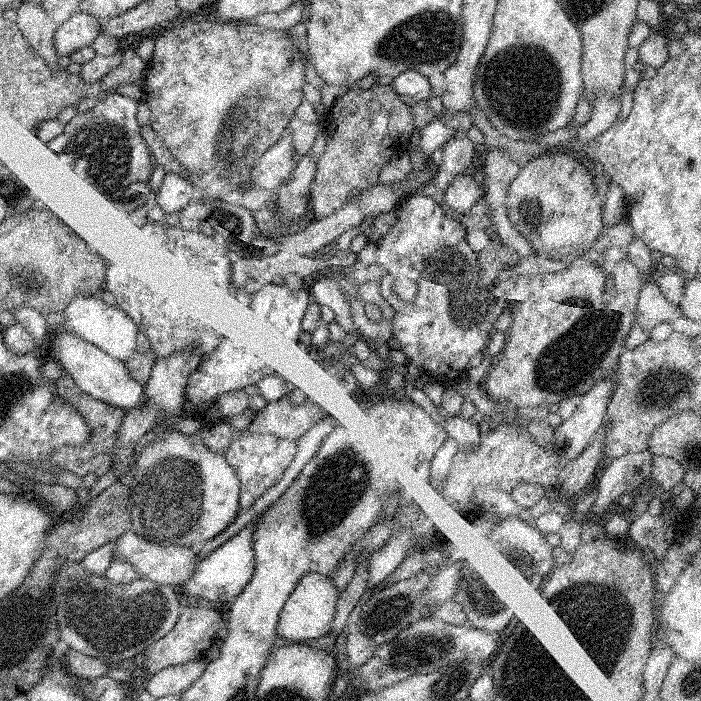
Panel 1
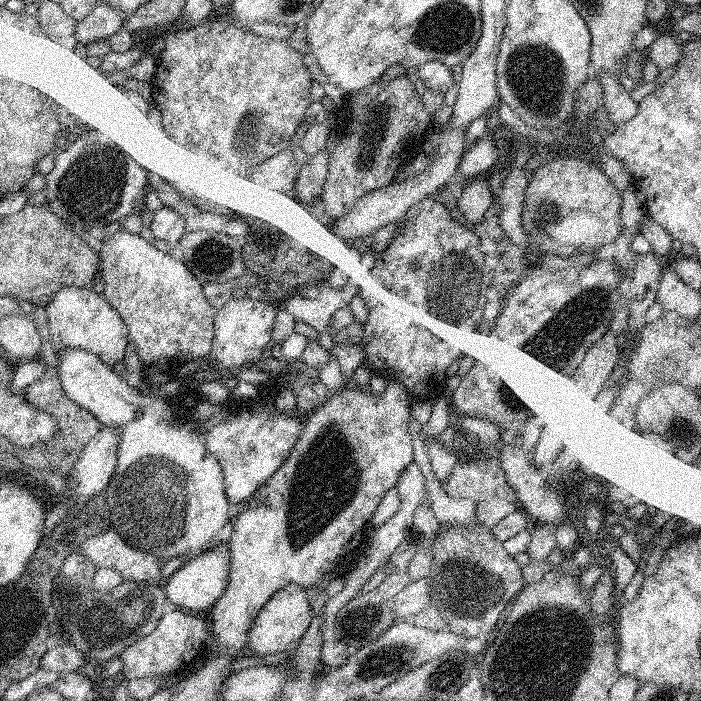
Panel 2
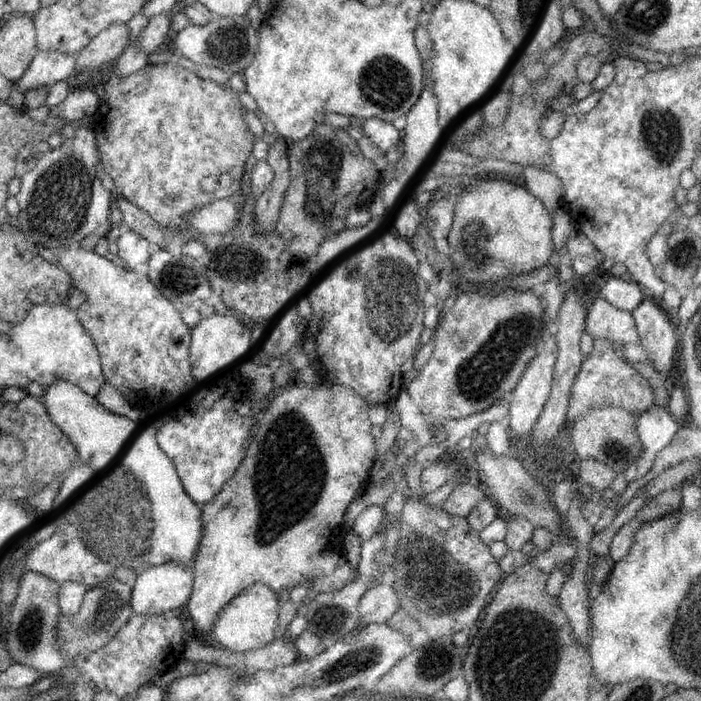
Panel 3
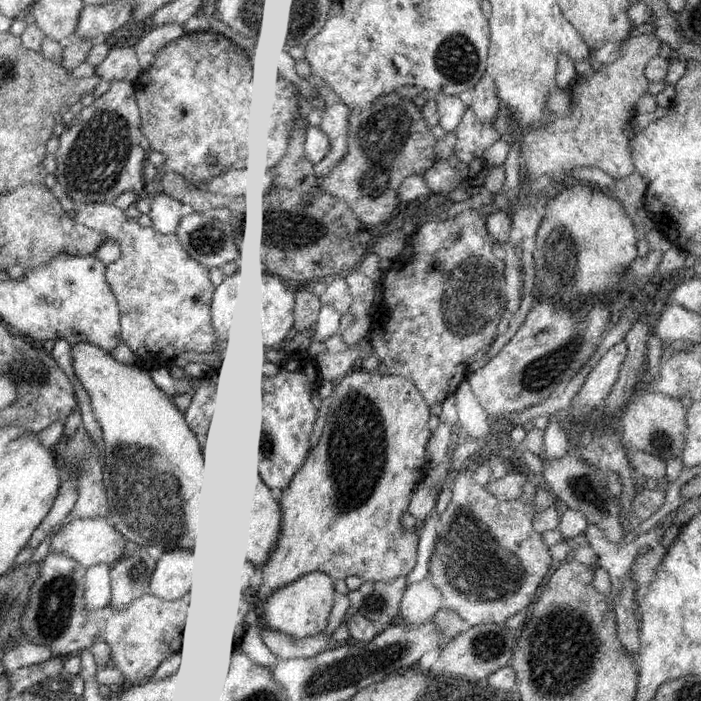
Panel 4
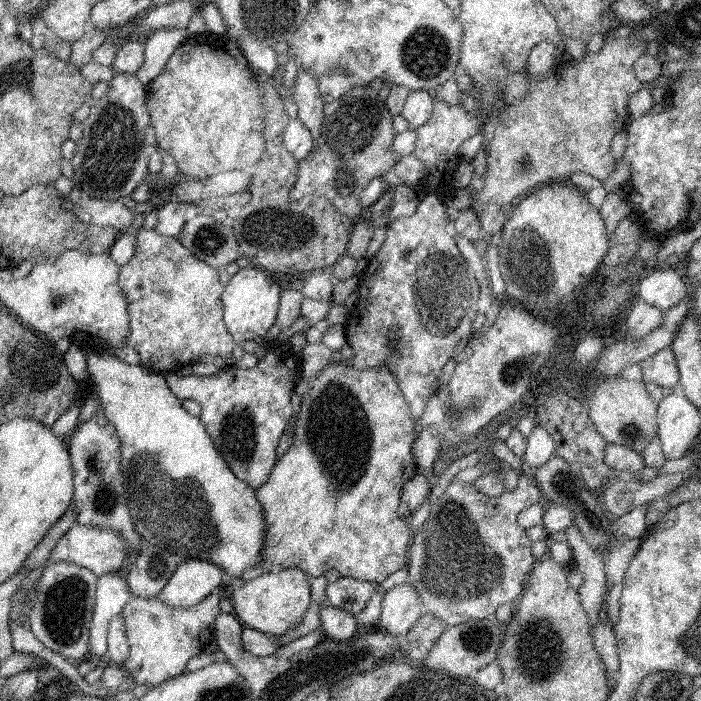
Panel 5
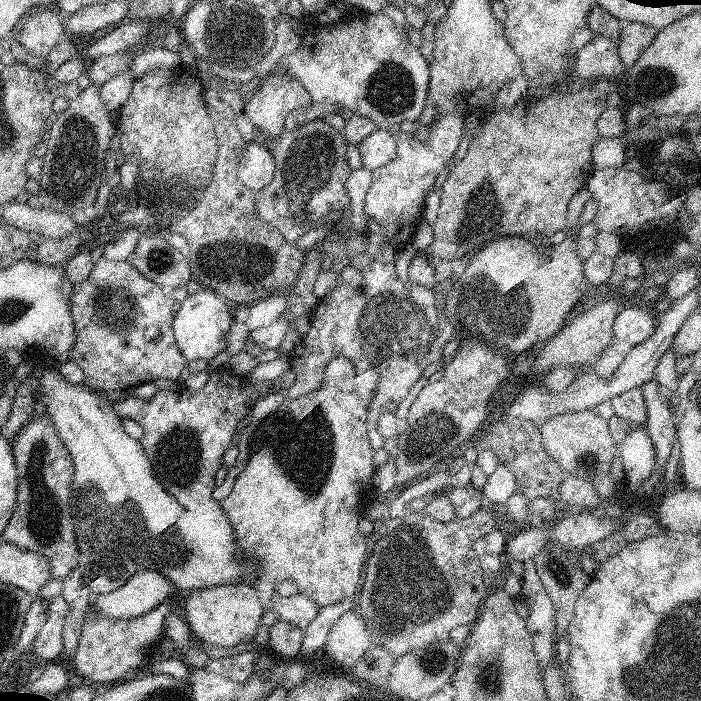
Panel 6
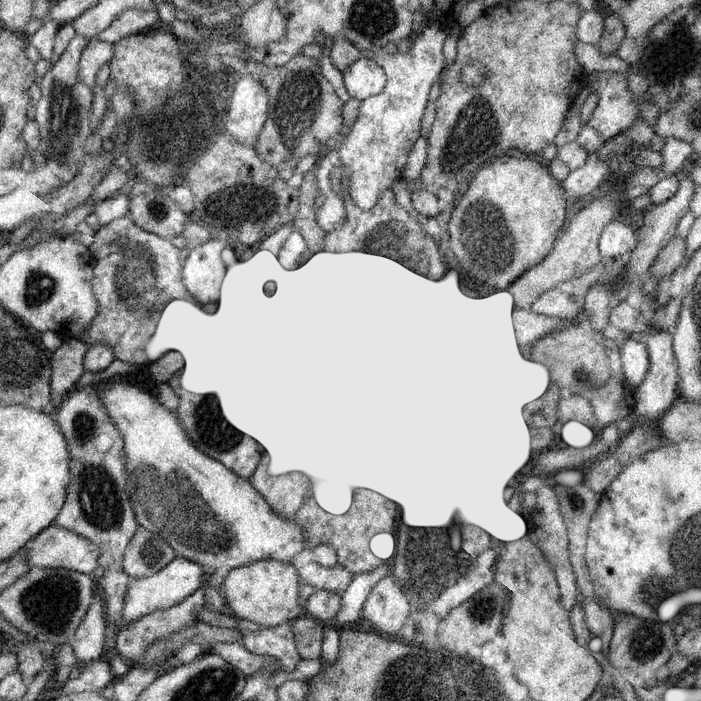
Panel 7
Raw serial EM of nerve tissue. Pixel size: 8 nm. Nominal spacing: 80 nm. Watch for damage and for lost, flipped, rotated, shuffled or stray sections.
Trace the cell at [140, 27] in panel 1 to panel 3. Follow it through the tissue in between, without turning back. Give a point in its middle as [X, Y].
[107, 46]

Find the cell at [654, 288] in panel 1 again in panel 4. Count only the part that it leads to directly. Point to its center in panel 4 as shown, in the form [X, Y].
[676, 324]

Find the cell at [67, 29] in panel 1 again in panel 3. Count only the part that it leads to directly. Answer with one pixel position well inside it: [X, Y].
[48, 68]

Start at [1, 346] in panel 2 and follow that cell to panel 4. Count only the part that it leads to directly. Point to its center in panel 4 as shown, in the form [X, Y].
[71, 301]

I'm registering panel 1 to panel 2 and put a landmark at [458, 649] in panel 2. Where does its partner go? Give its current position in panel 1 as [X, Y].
[474, 647]

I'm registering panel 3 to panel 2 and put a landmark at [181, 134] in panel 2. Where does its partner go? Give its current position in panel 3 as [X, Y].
[127, 181]

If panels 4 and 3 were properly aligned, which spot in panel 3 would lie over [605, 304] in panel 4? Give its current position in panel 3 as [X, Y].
[523, 304]

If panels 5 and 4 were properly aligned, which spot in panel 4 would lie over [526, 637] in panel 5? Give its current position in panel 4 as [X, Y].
[543, 640]

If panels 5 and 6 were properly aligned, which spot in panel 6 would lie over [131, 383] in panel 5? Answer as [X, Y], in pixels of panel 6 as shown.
[78, 402]

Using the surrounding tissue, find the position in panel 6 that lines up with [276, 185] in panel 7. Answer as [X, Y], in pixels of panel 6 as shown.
[274, 245]

